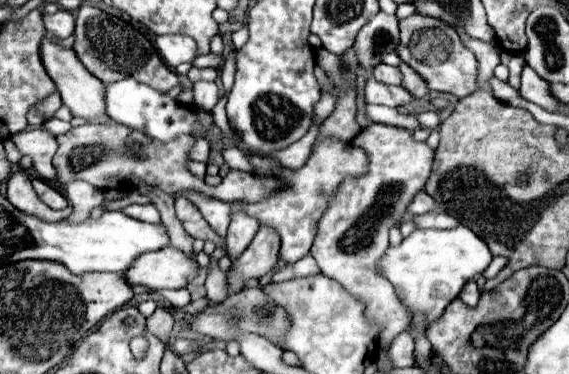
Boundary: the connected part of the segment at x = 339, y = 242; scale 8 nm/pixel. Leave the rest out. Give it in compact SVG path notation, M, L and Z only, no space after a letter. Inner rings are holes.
M369 124L351 140L351 144L357 148L363 148L367 152L369 170L355 178L347 176L339 184L339 188L335 190L335 194L329 200L329 208L325 210L323 218L319 220L319 232L311 246L311 254L317 260L317 264L325 276L337 280L353 298L357 298L359 302L365 304L365 318L379 328L377 344L379 344L379 348L387 348L387 346L391 346L393 338L399 332L403 332L411 320L409 320L409 312L405 310L405 306L401 306L401 302L397 302L397 294L395 294L393 286L377 274L375 262L377 262L377 258L381 258L381 254L385 254L385 250L389 246L389 228L401 220L401 214L405 212L409 198L413 198L413 194L417 194L417 190L423 190L423 186L429 178L431 164L433 164L433 150L427 142L413 140L411 132L407 132L405 128L387 126L387 124Z

